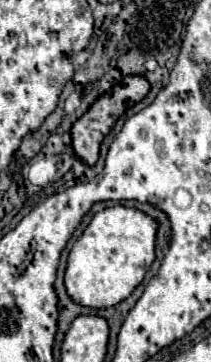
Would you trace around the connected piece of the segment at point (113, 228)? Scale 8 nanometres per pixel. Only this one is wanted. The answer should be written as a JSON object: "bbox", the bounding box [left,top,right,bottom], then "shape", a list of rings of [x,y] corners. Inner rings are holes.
{"bbox":[64,205,158,307],"shape":[[[116,205],[94,215],[82,237],[74,243],[64,275],[70,297],[84,307],[112,307],[124,301],[144,279],[156,259],[158,221],[150,215]]]}

